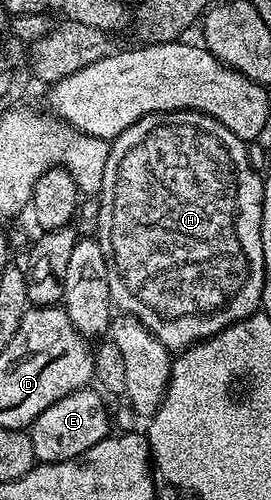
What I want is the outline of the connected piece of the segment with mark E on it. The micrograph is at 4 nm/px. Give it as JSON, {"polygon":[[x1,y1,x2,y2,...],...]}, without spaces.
{"polygon":[[96,387,80,388,47,406,43,414,33,419,28,429,31,446,35,446,35,458,42,464,67,462,79,454,91,450,95,442,105,439,111,432,111,412,105,409,106,397]]}

